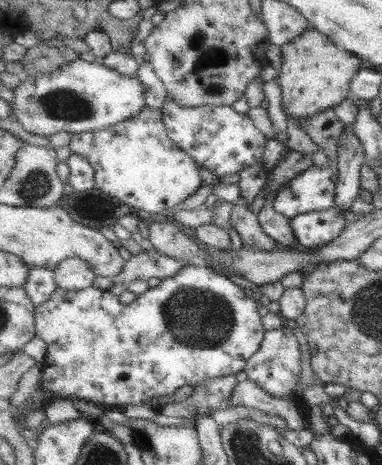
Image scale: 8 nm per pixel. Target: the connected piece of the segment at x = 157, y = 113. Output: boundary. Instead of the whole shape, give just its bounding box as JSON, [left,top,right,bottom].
[70,104,205,214]

